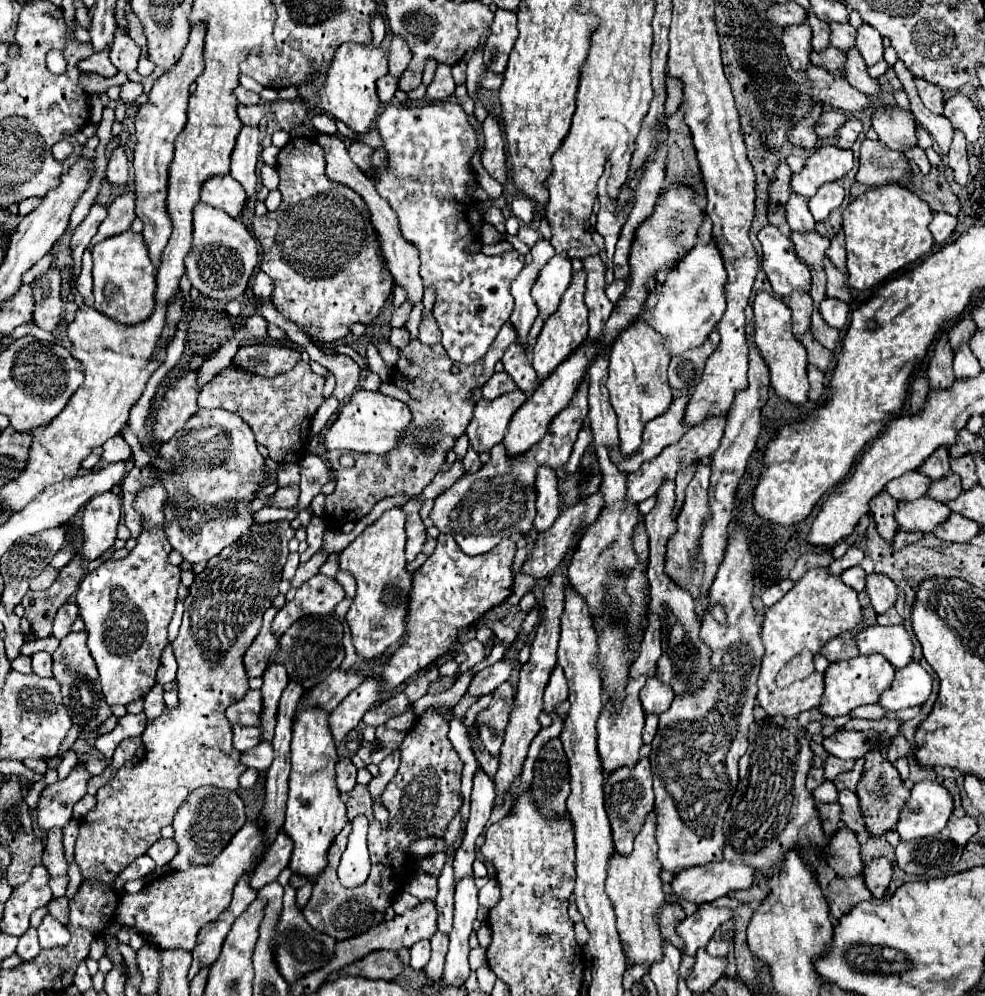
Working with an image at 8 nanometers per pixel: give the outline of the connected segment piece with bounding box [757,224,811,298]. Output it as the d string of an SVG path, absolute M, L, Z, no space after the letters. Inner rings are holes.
M767 224L757 234L763 248L763 270L775 294L787 298L795 290L809 292L811 272L795 256L795 246L791 244L785 230Z

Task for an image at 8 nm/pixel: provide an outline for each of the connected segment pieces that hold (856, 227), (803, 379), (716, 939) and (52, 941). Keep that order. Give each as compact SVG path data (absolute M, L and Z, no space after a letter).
M899 184L869 188L865 194L857 196L843 210L849 286L857 290L873 288L891 272L929 254L933 248L933 236L927 228L931 218L933 212L929 210L927 202L923 202L909 188Z
M759 292L753 302L753 312L755 312L753 340L761 348L761 354L769 366L771 386L775 388L779 398L789 400L795 406L805 404L809 400L809 390L811 390L809 380L807 380L807 352L803 344L793 336L789 306L777 296Z
M731 918L729 922L721 924L715 930L711 942L707 944L707 952L711 952L711 956L727 956L733 946L733 934L735 934L735 920Z
M45 916L37 928L41 948L55 948L69 942L69 930L53 916Z

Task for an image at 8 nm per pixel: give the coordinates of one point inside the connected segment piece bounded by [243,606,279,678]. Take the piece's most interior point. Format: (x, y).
(263, 649)

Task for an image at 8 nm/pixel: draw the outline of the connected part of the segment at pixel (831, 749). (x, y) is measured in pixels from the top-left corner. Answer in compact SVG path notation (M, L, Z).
M835 732L833 736L825 738L823 746L829 754L841 758L841 760L857 760L863 758L867 752L871 750L879 750L883 752L883 748L889 748L891 744L891 736L887 736L885 732Z

